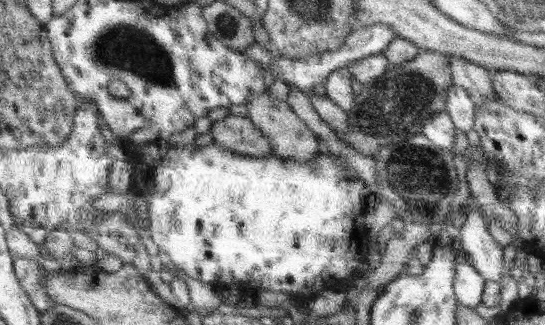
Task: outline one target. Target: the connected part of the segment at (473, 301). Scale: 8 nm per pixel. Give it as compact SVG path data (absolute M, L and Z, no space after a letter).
M458 246L457 266L453 276L454 296L459 305L475 308L482 304L486 280L471 266L468 254Z

